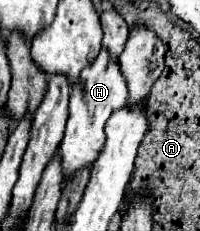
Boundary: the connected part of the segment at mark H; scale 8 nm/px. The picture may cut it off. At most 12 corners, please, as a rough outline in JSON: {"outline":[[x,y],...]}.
{"outline":[[101,48],[71,90],[63,172],[91,168],[105,122],[127,102],[117,60]]}

